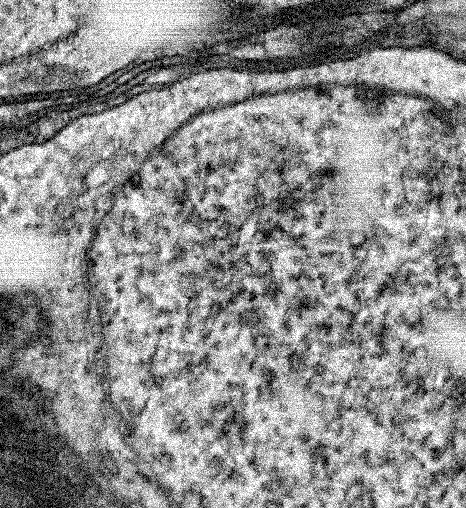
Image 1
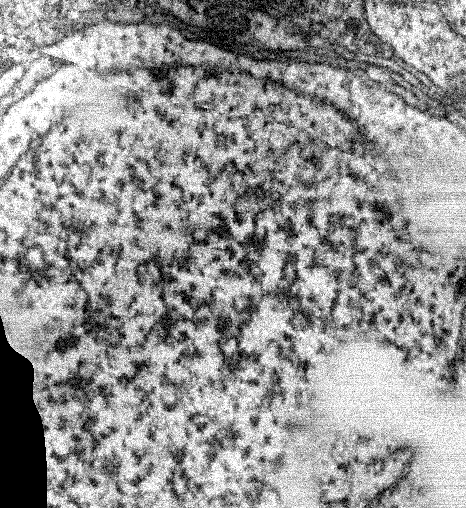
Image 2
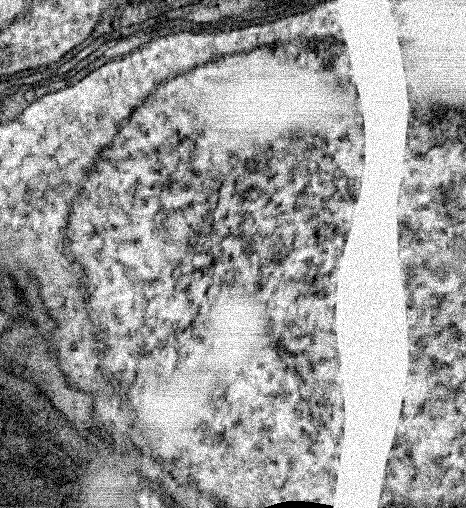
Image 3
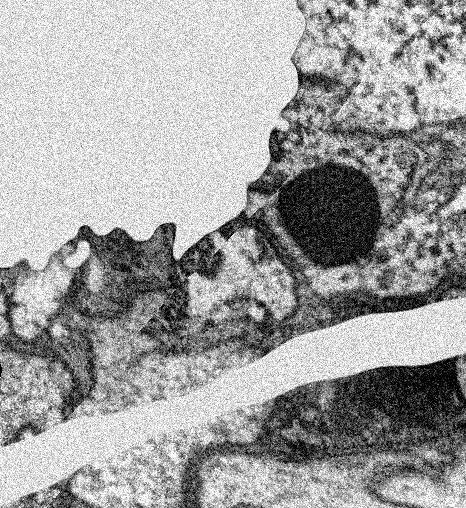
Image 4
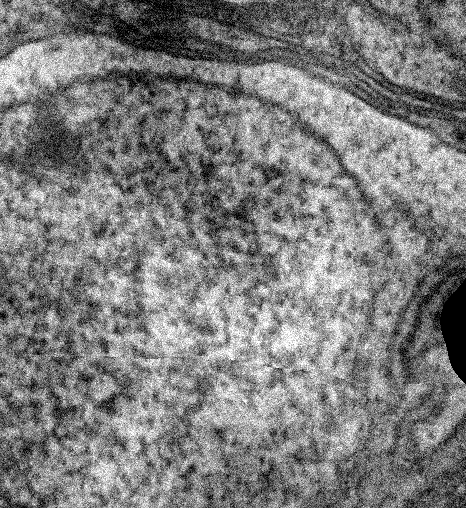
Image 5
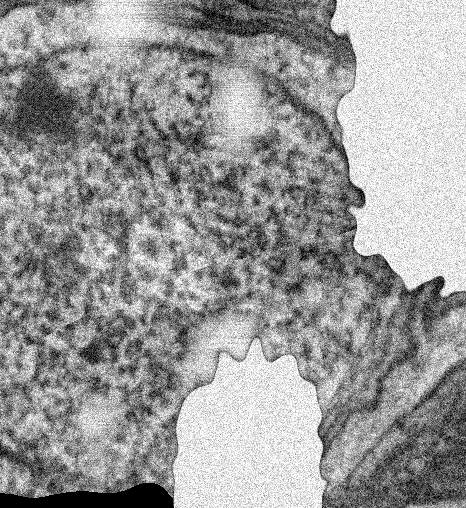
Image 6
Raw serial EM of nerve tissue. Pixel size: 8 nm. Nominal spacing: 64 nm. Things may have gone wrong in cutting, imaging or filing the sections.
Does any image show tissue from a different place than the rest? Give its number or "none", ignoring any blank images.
4

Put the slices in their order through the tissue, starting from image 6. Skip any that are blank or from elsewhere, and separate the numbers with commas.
6, 5, 3, 1, 2

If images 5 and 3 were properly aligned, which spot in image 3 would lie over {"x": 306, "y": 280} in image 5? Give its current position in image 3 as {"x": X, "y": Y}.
{"x": 158, "y": 251}

